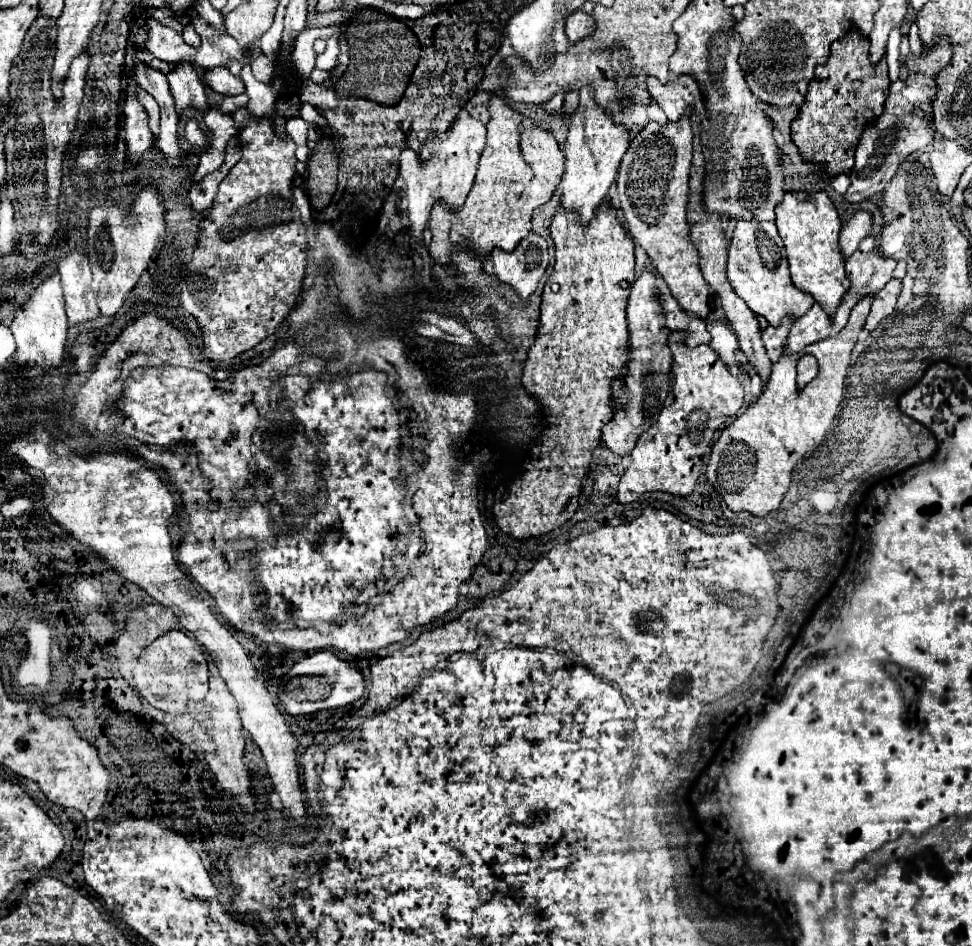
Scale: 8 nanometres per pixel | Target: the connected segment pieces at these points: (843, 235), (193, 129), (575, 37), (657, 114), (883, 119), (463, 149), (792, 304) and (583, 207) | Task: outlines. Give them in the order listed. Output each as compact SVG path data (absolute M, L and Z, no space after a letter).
M856 212L854 218L842 228L840 232L840 248L842 248L842 254L844 258L852 256L860 244L862 238L866 238L872 230L872 214L870 212Z
M190 120L190 122L186 124L184 138L186 138L186 140L188 140L196 150L202 150L202 148L204 148L204 144L208 142L208 136L200 130L200 126L198 126L198 122L196 122L196 120Z
M576 10L574 16L568 16L568 20L566 20L566 36L570 42L580 42L596 30L594 26L596 24L594 24L592 16L588 16L582 10Z
M652 98L652 102L650 102L650 106L647 108L647 114L649 119L654 120L661 125L665 125L667 122L667 117L664 114L663 110L658 106L657 102Z
M942 40L938 48L934 48L928 56L908 56L906 66L908 66L908 82L894 82L890 86L890 96L886 100L884 114L870 124L856 148L856 164L850 174L850 188L842 196L850 204L864 202L886 186L888 178L894 176L898 164L908 158L912 152L926 150L928 144L932 144L932 134L934 130L930 128L930 114L932 114L932 98L936 94L936 84L934 84L934 74L940 72L948 62L950 62L950 46Z
M460 112L452 128L442 136L430 138L430 142L422 148L422 160L418 160L416 152L412 148L402 150L400 156L400 172L398 176L406 184L406 198L408 198L408 220L410 220L410 234L416 242L424 240L424 230L430 218L430 210L434 204L444 204L450 210L460 210L460 204L464 204L474 178L476 178L476 166L482 156L482 150L486 146L486 126L480 120L474 120L470 114Z
M740 220L736 224L728 256L728 280L734 292L748 304L748 308L754 314L764 316L770 326L780 324L782 318L800 318L814 304L812 296L800 292L790 280L784 242L780 240L774 222Z
M582 88L580 104L568 124L568 136L564 144L564 176L560 182L560 206L580 216L580 224L586 226L596 216L596 210L604 204L610 184L616 180L620 160L628 150L630 134L612 122L612 116L596 106L592 88Z

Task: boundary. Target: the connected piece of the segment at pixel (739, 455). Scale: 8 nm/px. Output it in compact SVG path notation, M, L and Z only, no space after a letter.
M872 296L862 298L854 306L842 332L838 332L834 338L814 342L810 350L804 350L820 364L818 376L804 390L796 392L796 358L800 358L804 352L798 356L782 356L774 364L770 382L756 404L752 404L742 416L724 428L722 436L712 446L706 476L708 482L722 494L732 512L748 512L764 518L778 510L792 482L792 458L804 458L810 454L810 448L818 448L824 442L844 398L844 380L850 368L850 354L860 330L864 328L870 304Z

